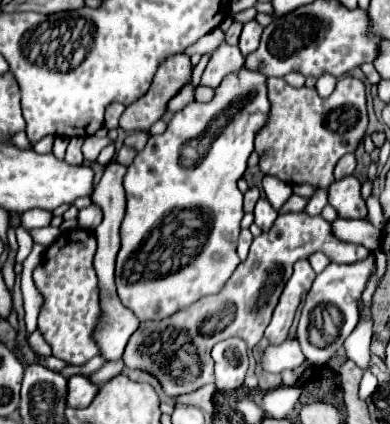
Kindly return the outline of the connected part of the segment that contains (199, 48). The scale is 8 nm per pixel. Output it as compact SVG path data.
M217 28L209 34L205 34L201 40L197 40L193 46L189 46L189 50L185 50L185 54L193 56L193 54L205 54L205 52L213 52L219 44L223 42L223 32Z

